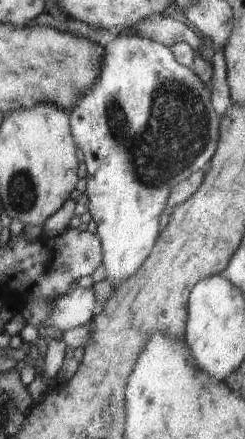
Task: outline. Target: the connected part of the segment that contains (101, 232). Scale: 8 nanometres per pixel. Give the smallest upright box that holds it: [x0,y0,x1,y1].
[69,32,218,289]

